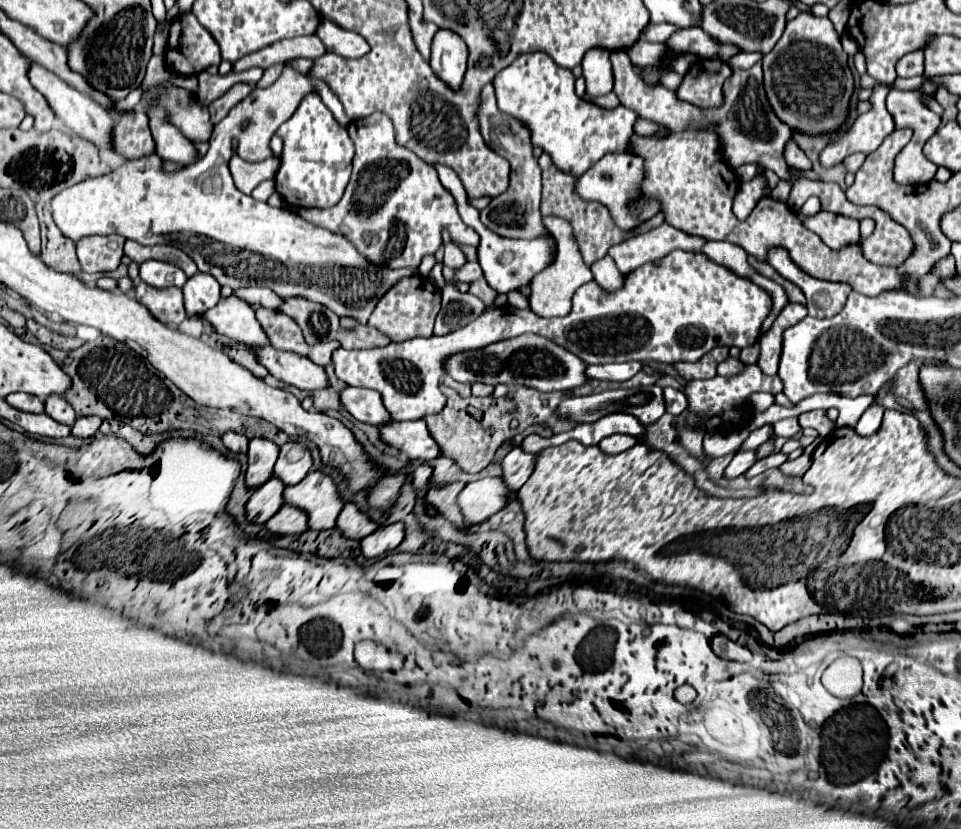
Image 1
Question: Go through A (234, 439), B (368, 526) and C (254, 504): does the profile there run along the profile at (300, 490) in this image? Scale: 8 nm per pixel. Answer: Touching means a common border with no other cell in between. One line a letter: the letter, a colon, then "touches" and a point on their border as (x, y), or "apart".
A: apart
B: touches (338, 515)
C: touches (282, 495)

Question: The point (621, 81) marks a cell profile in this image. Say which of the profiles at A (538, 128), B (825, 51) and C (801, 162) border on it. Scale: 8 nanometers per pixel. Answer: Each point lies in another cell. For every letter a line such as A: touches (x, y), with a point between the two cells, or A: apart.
A: touches (631, 109)
B: touches (769, 101)
C: touches (783, 152)

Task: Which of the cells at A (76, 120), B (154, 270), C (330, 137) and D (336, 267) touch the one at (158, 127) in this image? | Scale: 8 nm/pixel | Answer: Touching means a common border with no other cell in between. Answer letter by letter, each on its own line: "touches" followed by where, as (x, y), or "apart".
A: apart
B: apart
C: apart
D: touches (193, 163)

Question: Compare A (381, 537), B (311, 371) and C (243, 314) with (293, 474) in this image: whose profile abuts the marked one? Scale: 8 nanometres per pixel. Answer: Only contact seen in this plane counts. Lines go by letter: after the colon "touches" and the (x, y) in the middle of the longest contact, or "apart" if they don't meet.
A: apart
B: apart
C: apart

